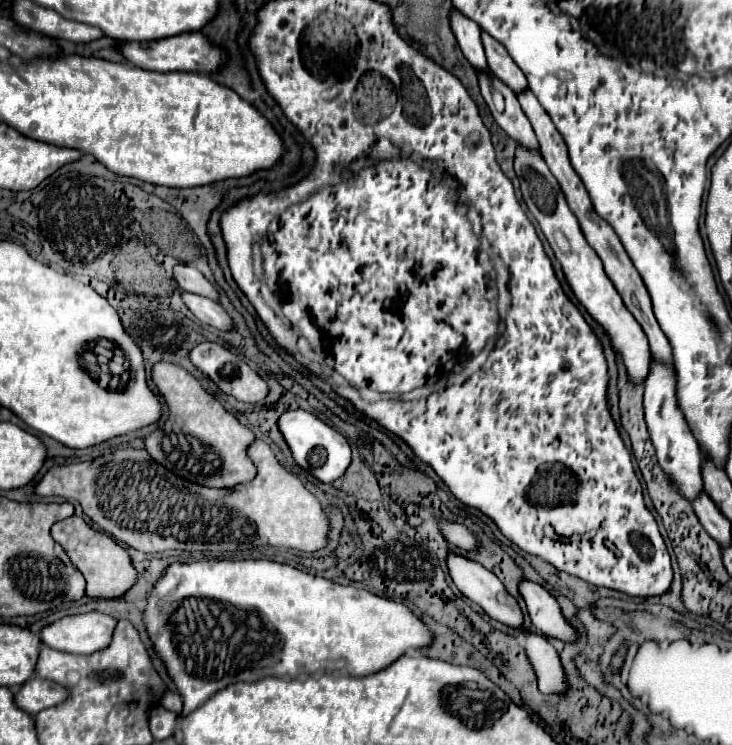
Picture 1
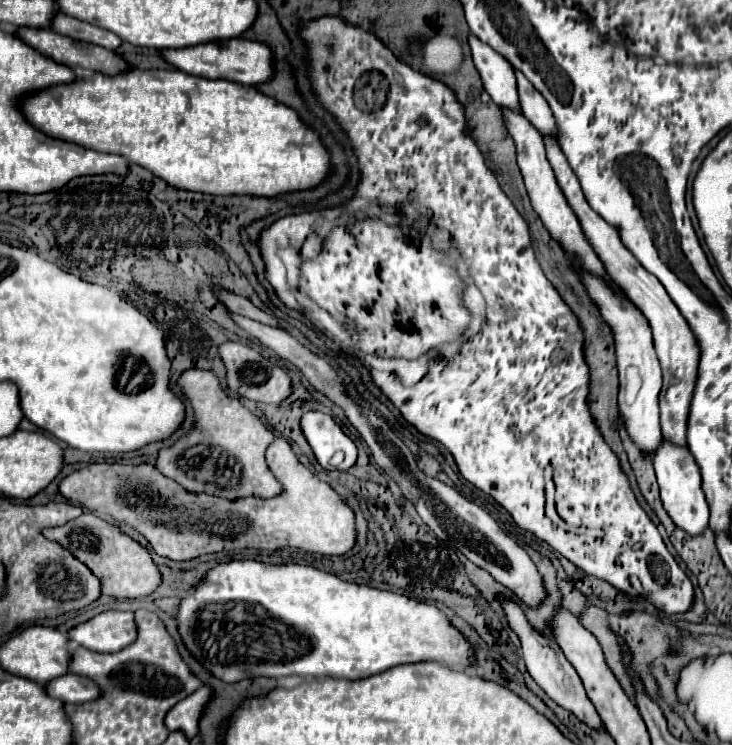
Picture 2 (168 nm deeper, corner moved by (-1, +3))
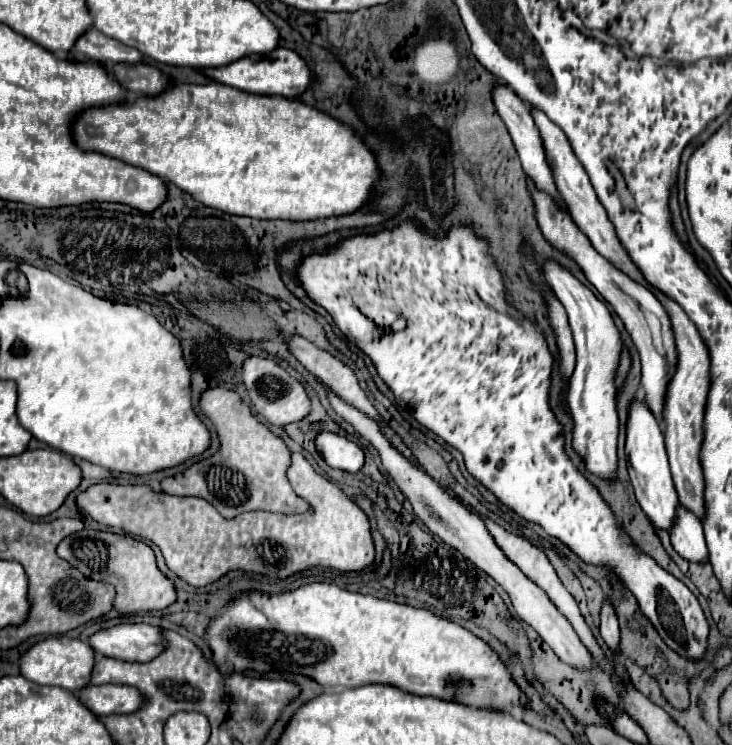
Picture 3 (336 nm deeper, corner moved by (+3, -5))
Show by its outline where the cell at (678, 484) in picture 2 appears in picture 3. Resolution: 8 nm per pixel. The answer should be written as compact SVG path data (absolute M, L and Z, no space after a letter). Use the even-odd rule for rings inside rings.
M678 508L678 524L674 524L674 532L670 532L670 540L674 550L688 562L706 564L708 548L704 540L702 522L686 508Z

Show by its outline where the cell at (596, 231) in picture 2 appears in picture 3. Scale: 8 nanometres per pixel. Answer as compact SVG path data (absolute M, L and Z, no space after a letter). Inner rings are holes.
M656 294L658 300L662 300L666 312L670 312L672 328L676 334L676 344L678 344L678 372L668 384L668 394L666 394L666 406L664 406L664 440L666 440L666 450L670 458L670 470L672 470L672 480L676 486L676 492L680 496L680 504L694 512L700 520L704 518L706 504L704 504L704 472L700 464L700 448L702 448L702 422L704 422L704 410L706 410L706 398L710 390L710 354L708 346L702 340L698 328L686 312L678 306L672 304L672 300L664 298L662 294Z

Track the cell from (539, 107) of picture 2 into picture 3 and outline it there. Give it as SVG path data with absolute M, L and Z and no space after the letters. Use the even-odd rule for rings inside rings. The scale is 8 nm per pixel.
M532 110L532 116L534 116L534 122L538 124L538 130L542 132L542 140L546 144L546 154L550 156L550 164L554 164L554 174L558 176L558 190L562 192L562 198L566 200L566 204L570 204L570 216L572 220L576 222L576 226L588 236L588 240L592 242L592 246L598 250L598 254L602 254L610 264L614 264L618 270L622 270L626 276L630 276L634 282L646 286L648 290L652 292L658 292L662 294L654 284L650 284L646 280L646 276L640 272L640 268L632 262L632 258L628 256L628 252L624 250L624 246L620 244L618 236L616 236L616 230L614 230L614 224L608 220L608 214L604 210L604 206L600 204L600 200L596 198L596 192L590 184L590 178L586 174L586 170L582 168L580 160L574 156L572 152L572 146L568 142L568 138L564 136L564 132L546 118L544 112L540 110Z

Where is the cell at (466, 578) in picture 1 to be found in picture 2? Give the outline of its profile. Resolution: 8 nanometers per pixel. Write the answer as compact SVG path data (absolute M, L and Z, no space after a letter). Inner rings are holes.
M498 594L496 598L498 598L498 602L500 602L500 606L502 606L504 614L506 614L506 620L508 620L510 628L516 632L516 636L518 636L520 642L522 642L522 656L524 656L526 668L528 668L530 676L534 678L534 682L536 682L558 706L570 710L572 714L576 714L582 722L590 724L592 728L600 728L600 726L602 726L602 720L600 720L596 708L592 706L590 698L586 696L586 690L584 690L584 684L582 684L578 672L576 672L576 670L572 668L572 664L566 660L566 656L564 656L564 652L558 648L558 644L556 644L550 636L540 634L536 628L532 628L532 626L528 624L528 620L526 620L526 616L524 616L524 612L522 612L522 608L520 608L520 604L518 604L516 600L512 600L512 598L504 596L504 594Z

